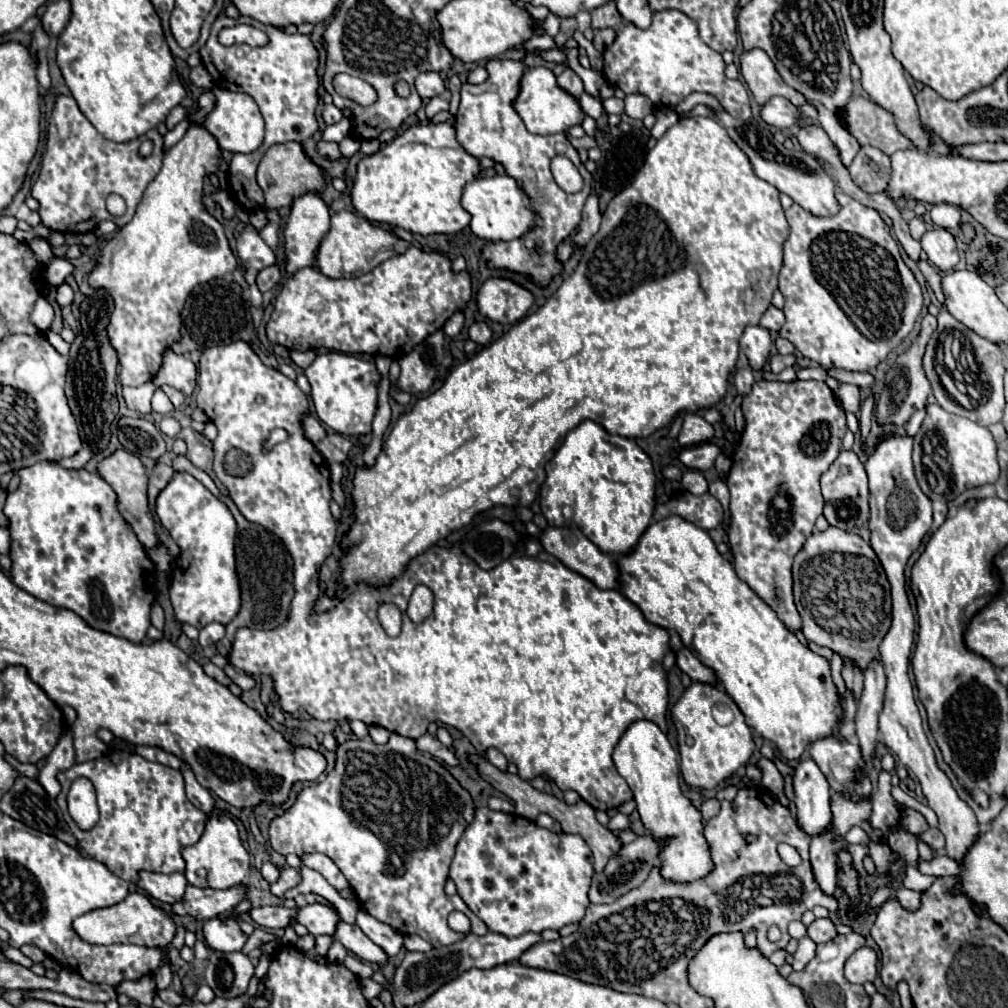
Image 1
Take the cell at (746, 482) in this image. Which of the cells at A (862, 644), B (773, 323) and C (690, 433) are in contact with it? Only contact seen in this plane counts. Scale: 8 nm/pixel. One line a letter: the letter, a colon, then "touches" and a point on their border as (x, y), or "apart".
A: touches (791, 579)
B: apart
C: apart

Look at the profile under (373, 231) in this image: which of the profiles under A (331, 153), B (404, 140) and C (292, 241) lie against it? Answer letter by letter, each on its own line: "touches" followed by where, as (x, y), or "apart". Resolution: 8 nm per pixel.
A: apart
B: touches (368, 220)
C: touches (321, 240)

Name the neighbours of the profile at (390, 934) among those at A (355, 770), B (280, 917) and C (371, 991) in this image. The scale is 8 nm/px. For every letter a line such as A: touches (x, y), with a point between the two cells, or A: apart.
A: touches (382, 921)
B: apart
C: apart

